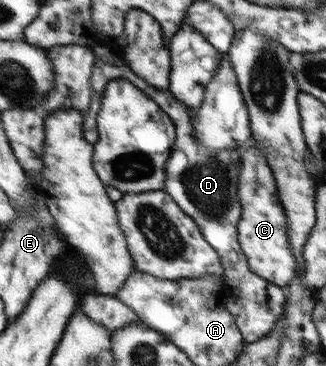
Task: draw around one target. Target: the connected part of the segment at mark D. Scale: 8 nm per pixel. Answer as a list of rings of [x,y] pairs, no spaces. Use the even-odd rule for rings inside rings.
[[[98,56],[95,58],[91,74],[91,105],[86,111],[84,126],[85,138],[92,144],[98,140],[96,119],[101,107],[103,92],[111,80],[127,80],[135,84],[135,87],[146,92],[174,120],[177,127],[177,141],[166,163],[167,178],[163,190],[172,197],[187,216],[195,221],[207,243],[211,244],[211,247],[214,247],[221,257],[227,294],[224,299],[225,306],[234,316],[246,344],[253,344],[266,338],[274,330],[278,319],[284,313],[288,296],[286,289],[271,284],[270,280],[262,279],[248,267],[248,260],[238,243],[238,219],[241,219],[241,211],[243,211],[241,202],[239,202],[238,189],[242,150],[236,148],[210,151],[210,148],[204,147],[202,140],[197,138],[194,110],[185,108],[185,104],[169,91],[163,91],[154,84],[147,83],[147,80],[124,63],[114,64],[109,59]]]

